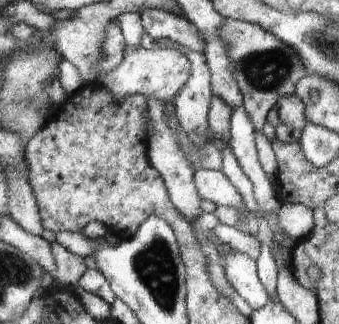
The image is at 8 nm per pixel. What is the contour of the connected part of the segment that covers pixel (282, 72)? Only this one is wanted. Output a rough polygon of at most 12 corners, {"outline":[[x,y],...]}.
{"outline":[[224,18],[220,38],[263,132],[306,70],[288,44]]}

